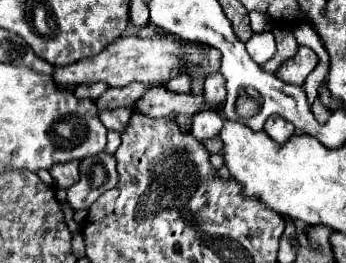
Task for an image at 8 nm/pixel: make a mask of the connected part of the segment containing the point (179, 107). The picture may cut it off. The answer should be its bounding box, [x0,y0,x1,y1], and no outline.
[132,88,204,118]

